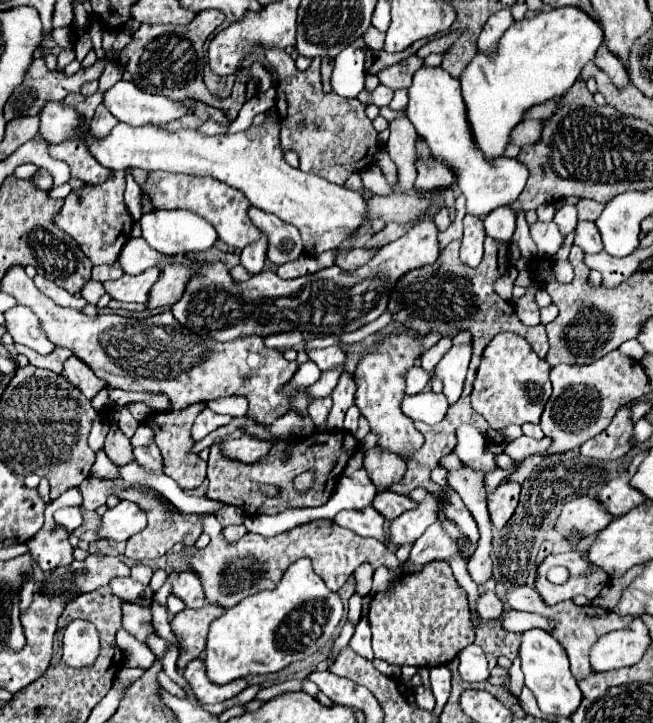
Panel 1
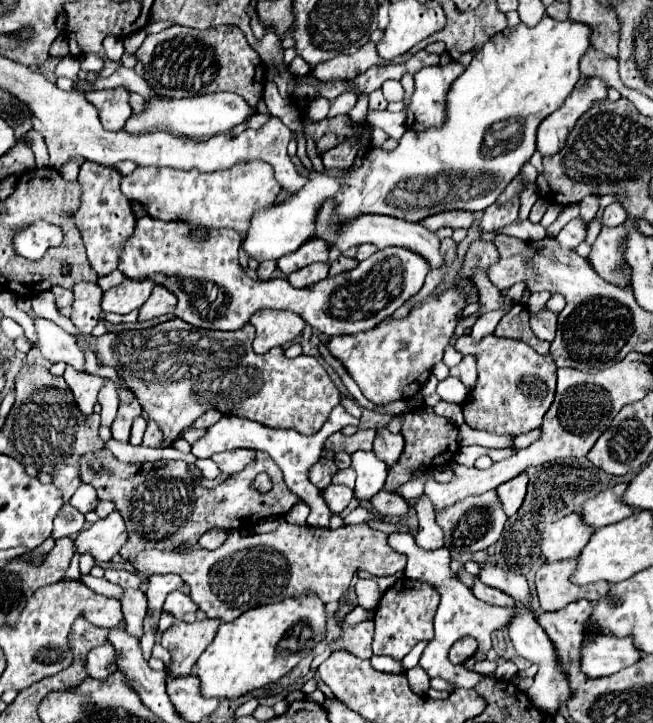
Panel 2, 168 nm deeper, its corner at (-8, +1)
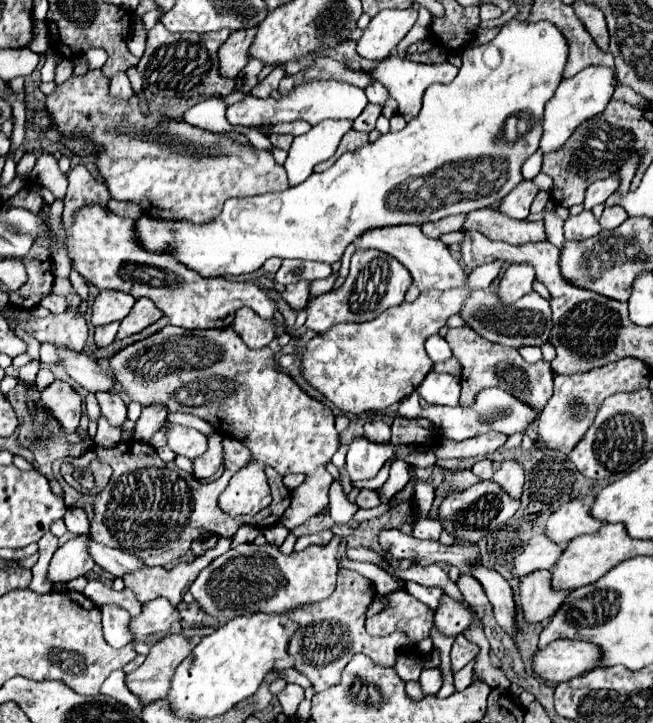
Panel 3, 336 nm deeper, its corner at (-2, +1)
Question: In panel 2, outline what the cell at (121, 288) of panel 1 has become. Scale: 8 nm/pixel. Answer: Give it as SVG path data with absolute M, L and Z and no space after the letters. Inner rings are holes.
M123 280L103 294L101 310L115 314L129 314L139 310L143 302L149 298L155 284L147 284L147 280Z

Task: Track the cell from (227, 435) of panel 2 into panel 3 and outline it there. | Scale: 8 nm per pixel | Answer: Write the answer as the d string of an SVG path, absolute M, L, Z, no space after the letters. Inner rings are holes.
M173 426L169 430L169 448L181 456L195 460L195 456L203 456L207 448L207 436L185 426Z

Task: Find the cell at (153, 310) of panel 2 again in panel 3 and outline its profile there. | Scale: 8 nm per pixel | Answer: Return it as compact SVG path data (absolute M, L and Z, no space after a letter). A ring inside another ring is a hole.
M141 298L141 300L135 302L131 312L121 320L117 338L125 338L125 336L131 336L135 332L141 332L149 324L157 322L161 316L163 316L163 312L159 312L159 308L151 300Z

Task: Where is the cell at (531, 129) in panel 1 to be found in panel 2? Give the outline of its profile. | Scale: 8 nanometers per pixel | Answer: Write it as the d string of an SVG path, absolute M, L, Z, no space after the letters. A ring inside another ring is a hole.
M599 76L585 78L581 88L575 88L553 114L549 114L537 130L537 150L543 156L557 154L575 122L595 104L607 100L607 84Z

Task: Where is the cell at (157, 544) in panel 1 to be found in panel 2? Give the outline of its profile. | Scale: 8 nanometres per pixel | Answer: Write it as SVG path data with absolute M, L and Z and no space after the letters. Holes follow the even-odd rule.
M101 450L95 454L99 462L105 466L105 474L93 474L87 464L79 466L79 478L85 484L91 484L97 490L99 500L111 500L115 504L115 512L119 512L127 526L127 544L119 550L119 556L131 560L143 550L171 550L181 552L199 542L199 538L211 530L233 530L237 522L251 516L285 516L291 506L299 500L287 492L283 484L283 474L279 466L271 460L271 456L257 452L257 456L237 474L229 476L223 484L215 488L203 488L193 474L187 474L187 464L181 460L159 460L159 462L143 462L143 464L123 464L109 450ZM259 472L267 472L271 476L273 488L267 494L259 494L251 488L253 478Z

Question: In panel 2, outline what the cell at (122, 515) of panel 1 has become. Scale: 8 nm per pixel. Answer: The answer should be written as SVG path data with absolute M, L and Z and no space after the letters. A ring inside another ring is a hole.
M111 512L107 518L97 520L87 530L81 530L75 538L75 552L89 552L97 562L109 562L119 548L127 542L125 524L119 512Z

